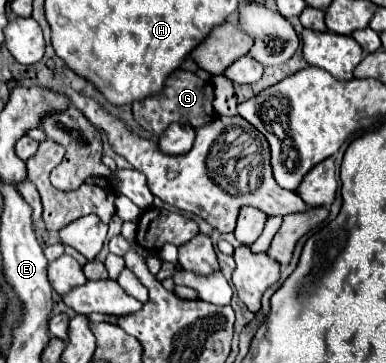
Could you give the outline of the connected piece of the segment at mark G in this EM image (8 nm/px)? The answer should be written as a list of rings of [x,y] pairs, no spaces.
[[[177,70],[177,74],[171,74],[171,78],[167,78],[167,90],[163,90],[163,94],[155,94],[151,98],[145,98],[143,102],[133,104],[133,118],[143,130],[155,136],[163,134],[171,122],[177,122],[183,126],[189,124],[191,128],[201,128],[205,124],[211,124],[217,118],[217,112],[213,108],[213,98],[215,98],[213,82],[201,80],[193,72]]]

